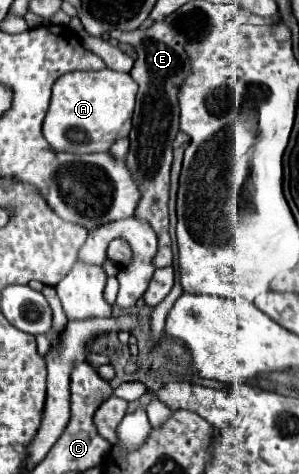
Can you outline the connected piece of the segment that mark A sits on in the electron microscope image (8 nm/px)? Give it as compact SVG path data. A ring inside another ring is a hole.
M112 69L72 71L62 75L52 89L50 109L42 133L54 151L100 153L108 151L116 139L128 137L134 111L136 83L128 73Z

